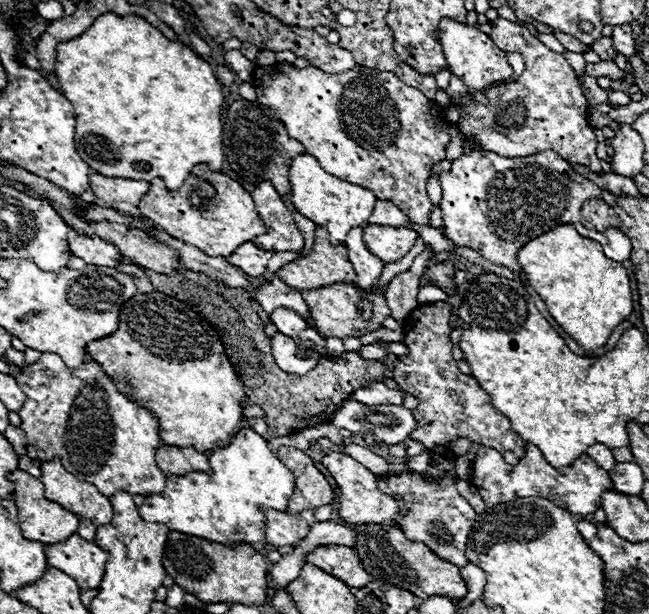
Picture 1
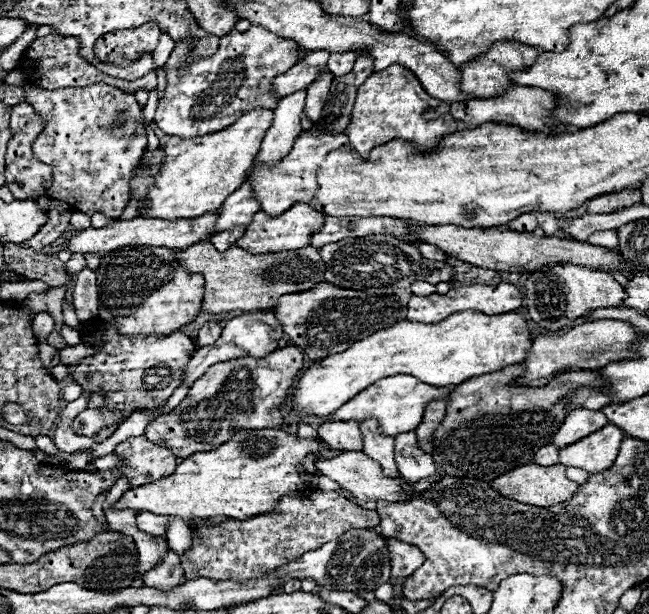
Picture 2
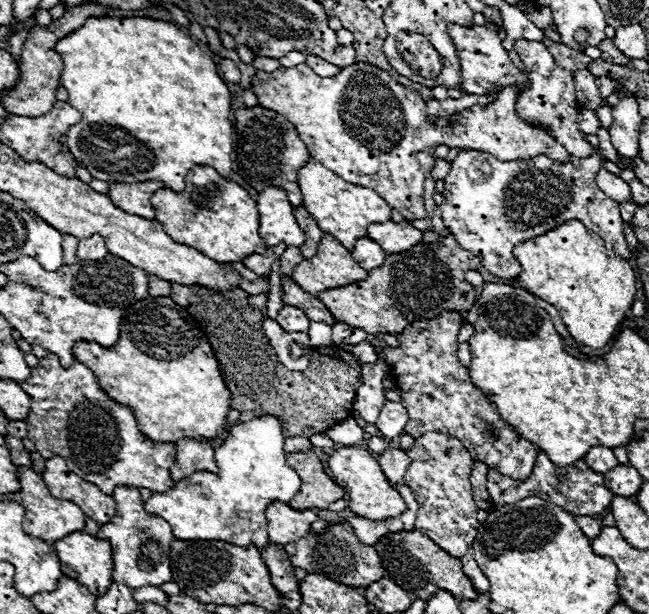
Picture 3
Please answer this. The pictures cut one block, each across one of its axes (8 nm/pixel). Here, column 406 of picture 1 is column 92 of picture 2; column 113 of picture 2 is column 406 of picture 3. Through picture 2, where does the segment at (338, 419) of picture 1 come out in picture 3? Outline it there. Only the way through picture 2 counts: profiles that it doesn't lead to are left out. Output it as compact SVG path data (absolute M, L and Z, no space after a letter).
M388 402L384 404L378 420L376 420L376 428L386 436L386 438L398 438L404 432L404 426L408 424L408 412L400 402Z

